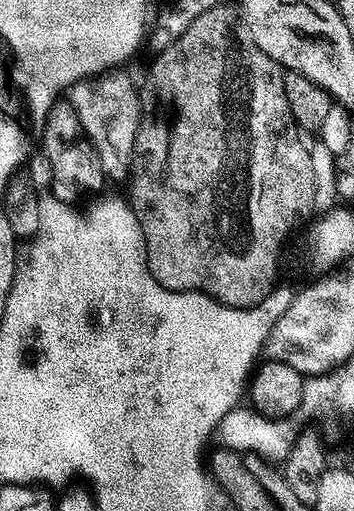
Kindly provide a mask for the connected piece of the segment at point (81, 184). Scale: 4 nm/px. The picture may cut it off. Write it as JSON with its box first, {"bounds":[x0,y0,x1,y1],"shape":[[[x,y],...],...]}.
{"bounds":[40,99,106,204],"shape":[[[58,99],[52,105],[40,132],[42,132],[41,150],[53,168],[51,196],[59,201],[73,204],[78,201],[78,198],[88,193],[94,193],[106,184],[101,160],[98,159],[97,151],[91,141],[82,137],[83,129],[70,101]]]}

